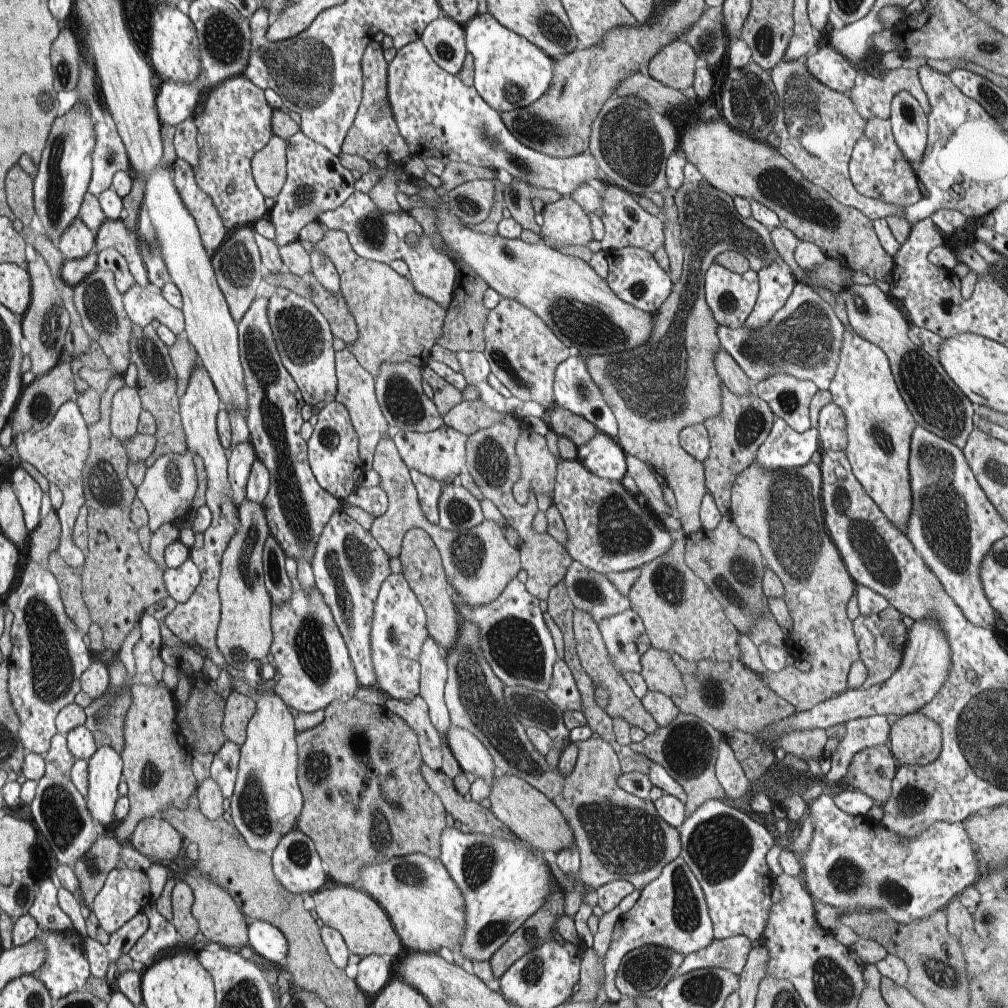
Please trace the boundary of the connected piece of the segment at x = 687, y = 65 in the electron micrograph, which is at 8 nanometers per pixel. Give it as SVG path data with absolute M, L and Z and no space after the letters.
M676 39L651 58L645 71L654 80L682 91L693 86L697 58L699 56L688 42Z

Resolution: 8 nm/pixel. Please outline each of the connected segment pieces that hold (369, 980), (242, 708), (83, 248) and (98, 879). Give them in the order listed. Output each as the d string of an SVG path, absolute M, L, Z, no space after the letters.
M379 954L361 957L356 984L365 994L378 994L394 976L393 964L388 964Z
M232 691L225 700L225 711L221 724L225 738L239 747L246 740L248 721L255 713L255 699Z
M76 219L62 234L58 246L65 258L84 258L95 249L94 234L82 219Z
M101 832L92 848L75 862L74 872L79 880L84 904L92 904L92 900L104 886L108 873L122 865L121 848L121 842L117 838L109 838Z

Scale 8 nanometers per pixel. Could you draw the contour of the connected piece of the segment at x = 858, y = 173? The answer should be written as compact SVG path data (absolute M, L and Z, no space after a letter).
M871 116L866 122L862 136L853 146L849 162L849 175L857 192L897 207L905 208L917 203L923 197L918 189L918 179L896 144L890 118Z

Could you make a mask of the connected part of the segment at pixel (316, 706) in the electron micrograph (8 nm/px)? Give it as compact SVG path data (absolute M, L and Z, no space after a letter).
M302 588L293 589L292 598L281 607L272 607L271 627L273 641L269 659L276 673L280 673L275 689L281 699L291 708L303 713L325 710L332 701L348 702L359 689L359 682L351 661L346 643L338 630L330 607L324 602L321 592L316 588L305 593Z

